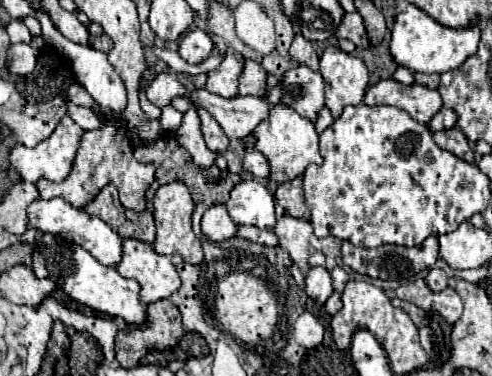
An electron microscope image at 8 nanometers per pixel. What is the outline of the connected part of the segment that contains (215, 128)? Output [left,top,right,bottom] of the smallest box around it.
[197,108,229,152]

